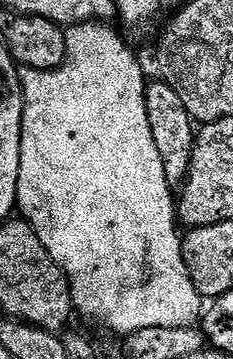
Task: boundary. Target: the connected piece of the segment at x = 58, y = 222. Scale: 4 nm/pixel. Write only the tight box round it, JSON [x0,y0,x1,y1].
[17,22,204,334]

